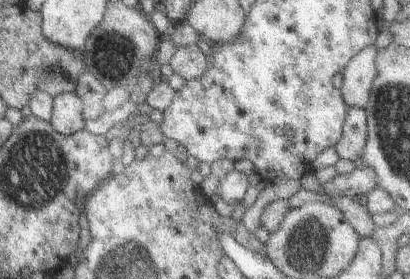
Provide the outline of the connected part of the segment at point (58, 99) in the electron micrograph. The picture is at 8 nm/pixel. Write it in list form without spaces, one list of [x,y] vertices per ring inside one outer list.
[[[62,93],[52,98],[52,110],[49,124],[55,132],[62,135],[73,134],[83,129],[81,116],[82,102],[74,93]]]

